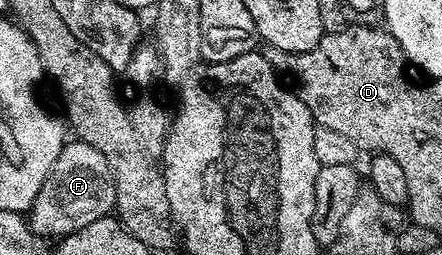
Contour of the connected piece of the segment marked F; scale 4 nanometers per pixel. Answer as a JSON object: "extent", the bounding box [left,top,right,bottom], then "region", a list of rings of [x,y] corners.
{"extent":[29,140,116,239],"region":[[[80,140],[66,142],[59,157],[56,158],[55,165],[52,166],[48,179],[43,183],[39,195],[34,201],[29,215],[30,227],[34,234],[40,238],[55,237],[62,239],[66,235],[77,232],[81,228],[91,225],[91,222],[101,220],[103,216],[114,212],[116,203],[116,182],[113,171],[110,169],[106,157],[97,149]]]}

